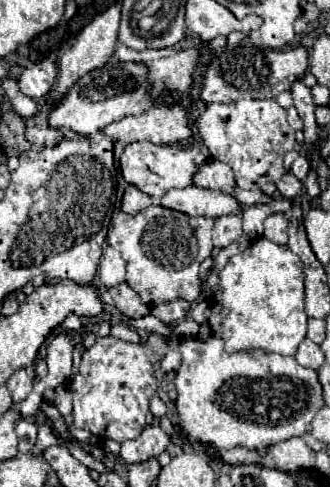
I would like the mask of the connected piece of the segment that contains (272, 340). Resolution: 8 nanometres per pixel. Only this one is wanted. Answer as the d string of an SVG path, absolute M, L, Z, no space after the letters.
M259 238L245 252L233 256L219 272L219 290L214 300L209 326L213 336L223 340L229 354L263 350L293 356L305 338L303 268L287 246Z

